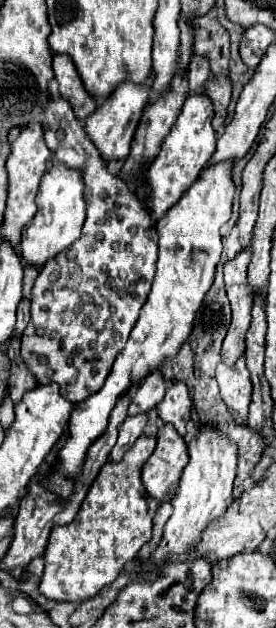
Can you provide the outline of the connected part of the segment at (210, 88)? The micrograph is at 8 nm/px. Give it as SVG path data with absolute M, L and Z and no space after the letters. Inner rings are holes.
M215 77L211 83L205 85L205 93L213 99L213 105L215 105L213 129L219 131L221 127L225 127L225 119L227 119L227 107L231 101L231 79Z

